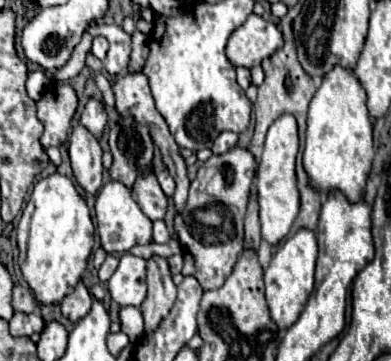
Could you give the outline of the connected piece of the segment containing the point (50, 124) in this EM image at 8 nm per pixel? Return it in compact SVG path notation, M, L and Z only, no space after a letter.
M58 84L36 102L36 116L44 124L44 132L40 136L40 144L44 148L62 146L66 142L76 108L78 98L70 84Z

